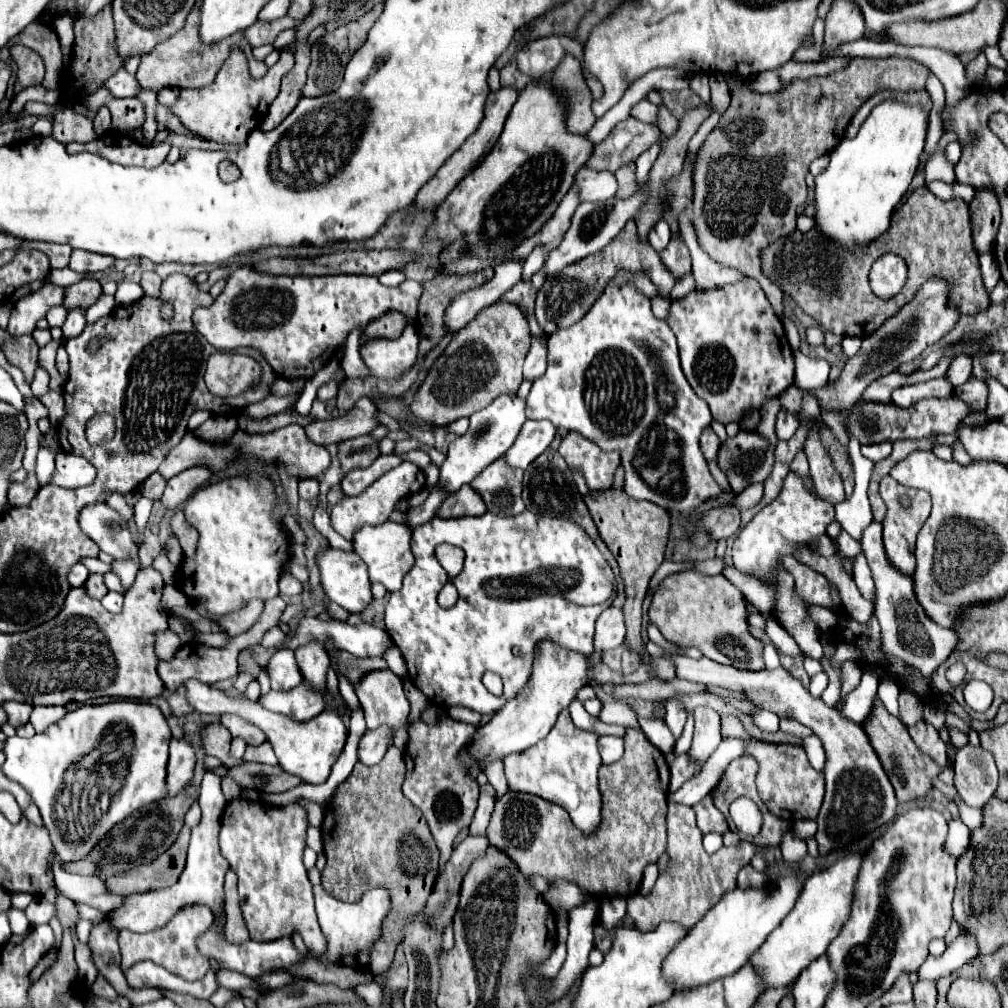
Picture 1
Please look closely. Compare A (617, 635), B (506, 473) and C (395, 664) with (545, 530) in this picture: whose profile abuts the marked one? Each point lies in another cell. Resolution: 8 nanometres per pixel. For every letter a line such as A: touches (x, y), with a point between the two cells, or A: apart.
A: touches (594, 626)
B: touches (503, 514)
C: touches (401, 655)

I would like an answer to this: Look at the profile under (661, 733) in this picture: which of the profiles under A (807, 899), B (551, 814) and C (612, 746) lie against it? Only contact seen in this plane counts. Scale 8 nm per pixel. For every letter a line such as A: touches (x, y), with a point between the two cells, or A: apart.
A: apart
B: touches (651, 742)
C: apart

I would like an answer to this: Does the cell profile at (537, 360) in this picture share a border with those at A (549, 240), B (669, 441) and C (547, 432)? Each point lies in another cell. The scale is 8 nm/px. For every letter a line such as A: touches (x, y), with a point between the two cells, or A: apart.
A: apart
B: touches (546, 360)
C: apart

